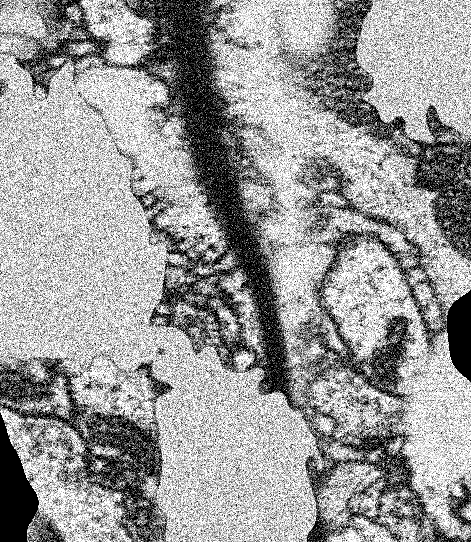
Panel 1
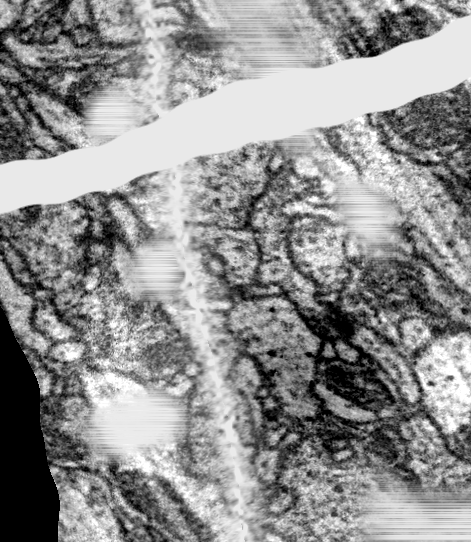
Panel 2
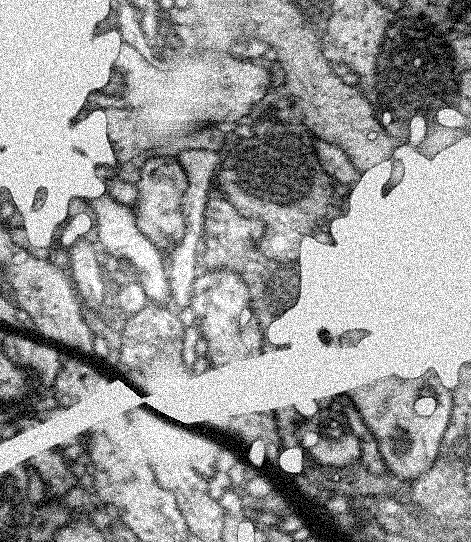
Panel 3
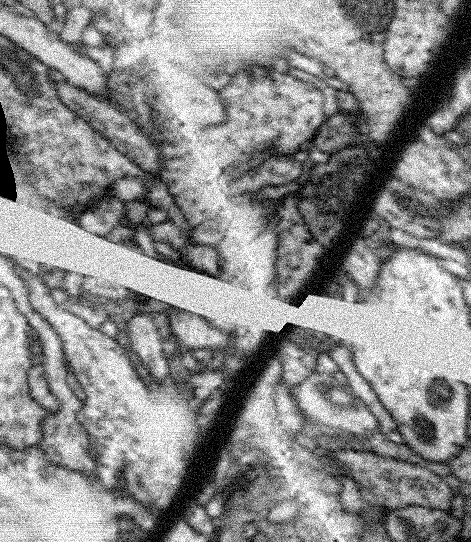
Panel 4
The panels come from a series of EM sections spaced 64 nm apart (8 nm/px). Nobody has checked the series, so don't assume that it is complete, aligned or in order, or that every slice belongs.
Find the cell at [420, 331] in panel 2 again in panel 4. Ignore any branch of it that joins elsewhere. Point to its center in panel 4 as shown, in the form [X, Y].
[359, 261]

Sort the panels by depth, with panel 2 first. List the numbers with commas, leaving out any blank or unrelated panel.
2, 1, 4, 3

